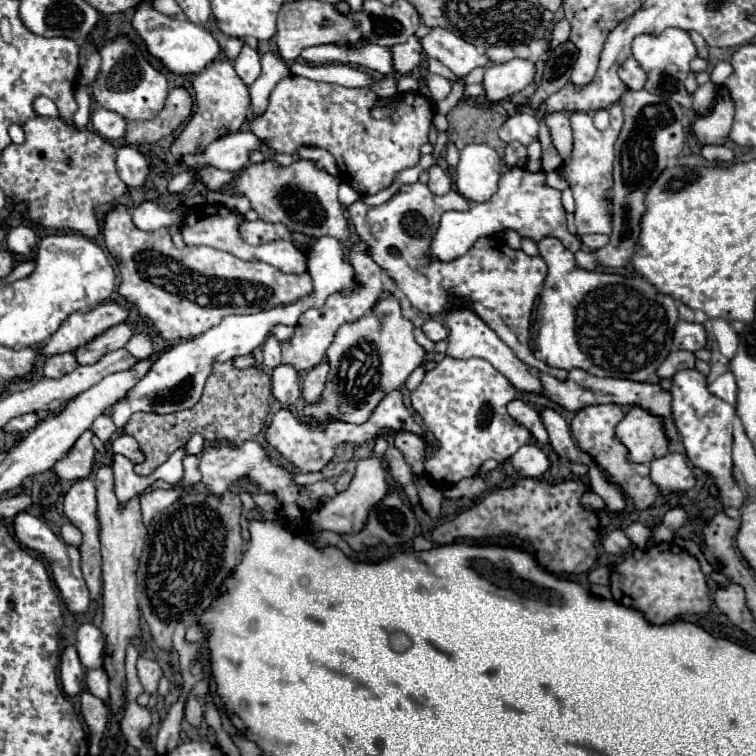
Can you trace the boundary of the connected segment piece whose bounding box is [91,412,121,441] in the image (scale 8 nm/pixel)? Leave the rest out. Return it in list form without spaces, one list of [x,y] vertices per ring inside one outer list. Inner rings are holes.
[[[109,412],[99,415],[99,417],[93,421],[91,431],[93,431],[101,441],[107,441],[107,439],[111,439],[115,433],[121,433],[121,431],[115,427]]]

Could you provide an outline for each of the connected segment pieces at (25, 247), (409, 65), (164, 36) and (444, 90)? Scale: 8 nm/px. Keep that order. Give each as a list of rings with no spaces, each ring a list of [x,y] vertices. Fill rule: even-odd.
[[[29,225],[11,227],[11,231],[7,233],[7,247],[11,253],[29,255],[35,243],[37,243],[37,237]]]
[[[409,37],[405,43],[395,45],[393,49],[393,67],[395,71],[399,71],[401,75],[411,73],[415,67],[419,67],[421,59],[423,59],[423,47],[421,47],[421,39],[419,37]]]
[[[141,3],[137,7],[137,13],[133,17],[133,27],[137,29],[137,33],[141,35],[141,39],[145,41],[149,53],[157,59],[163,61],[163,65],[173,71],[173,73],[181,73],[181,75],[189,75],[189,73],[201,73],[209,63],[213,63],[215,59],[221,57],[221,45],[217,43],[217,39],[213,37],[213,33],[197,23],[191,23],[187,19],[171,19],[155,9],[151,9],[147,3]]]
[[[429,75],[427,77],[427,87],[429,87],[429,91],[431,91],[431,95],[433,95],[435,101],[445,99],[451,93],[451,81],[447,81],[441,75]]]

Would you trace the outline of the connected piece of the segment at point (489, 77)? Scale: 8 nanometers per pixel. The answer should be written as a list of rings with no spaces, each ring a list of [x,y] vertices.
[[[511,59],[501,65],[491,65],[483,77],[485,99],[489,103],[499,103],[523,87],[527,87],[535,77],[535,65],[527,59]]]

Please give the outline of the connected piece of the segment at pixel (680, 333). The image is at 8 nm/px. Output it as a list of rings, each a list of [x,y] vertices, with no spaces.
[[[679,321],[673,333],[673,343],[679,349],[685,351],[699,351],[707,343],[707,333],[701,323],[689,323],[689,321]]]

